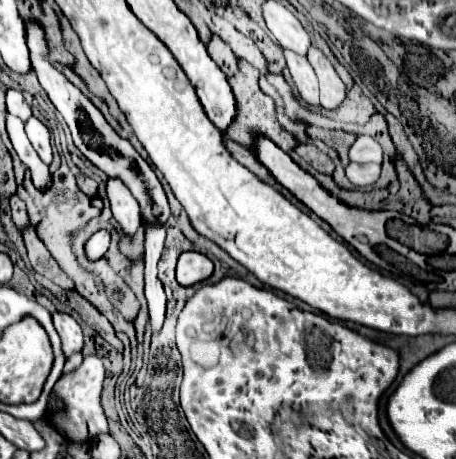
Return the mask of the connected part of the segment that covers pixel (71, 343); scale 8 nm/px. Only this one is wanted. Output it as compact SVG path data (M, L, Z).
M53 313L53 327L57 329L61 337L61 349L65 359L69 359L73 353L79 353L83 347L83 333L79 323L67 315L67 313Z

